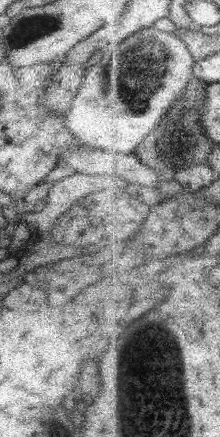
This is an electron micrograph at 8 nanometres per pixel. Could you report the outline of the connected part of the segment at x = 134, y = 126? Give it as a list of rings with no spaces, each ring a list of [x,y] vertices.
[[[154,27],[140,30],[121,44],[103,48],[97,58],[87,64],[86,75],[61,121],[81,144],[105,152],[133,152],[161,124],[175,101],[186,93],[190,79],[195,77],[195,63],[190,49],[175,32],[163,32]]]

